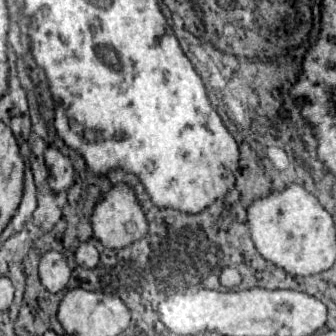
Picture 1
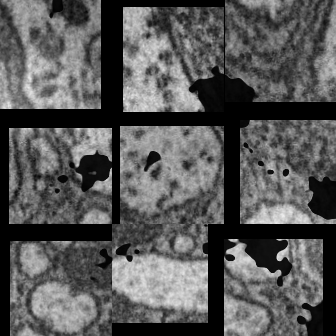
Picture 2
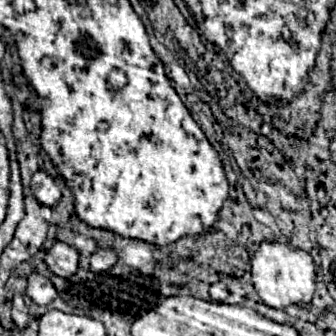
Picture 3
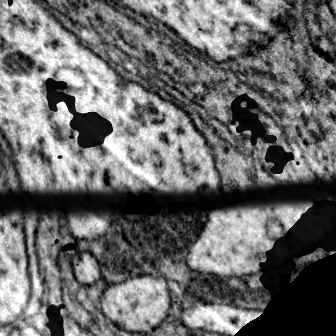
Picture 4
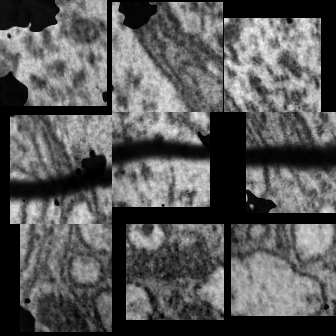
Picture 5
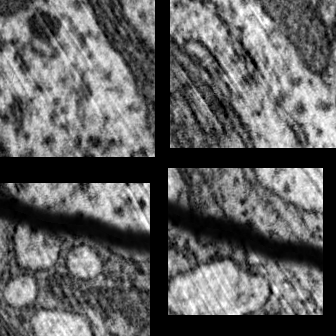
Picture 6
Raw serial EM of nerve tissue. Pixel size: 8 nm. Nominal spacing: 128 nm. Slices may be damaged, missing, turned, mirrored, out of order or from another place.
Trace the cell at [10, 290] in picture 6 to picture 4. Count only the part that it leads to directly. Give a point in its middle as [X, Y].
[86, 269]

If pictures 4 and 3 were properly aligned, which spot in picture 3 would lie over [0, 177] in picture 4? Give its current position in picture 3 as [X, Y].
[18, 128]

